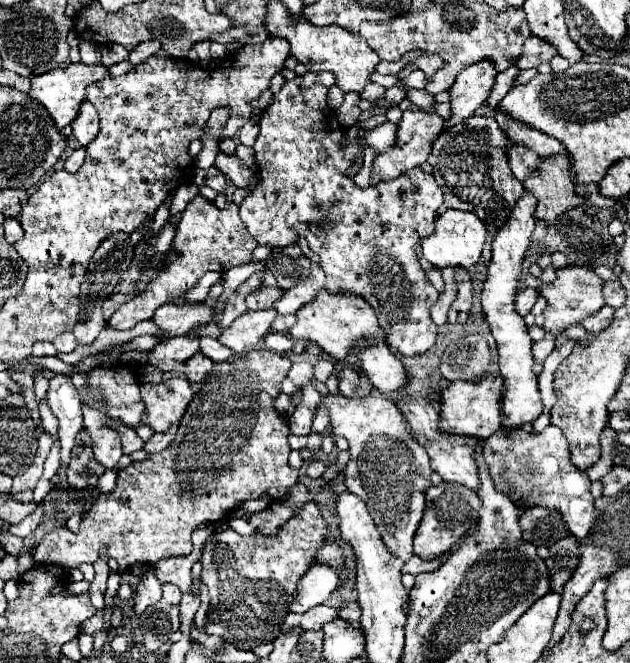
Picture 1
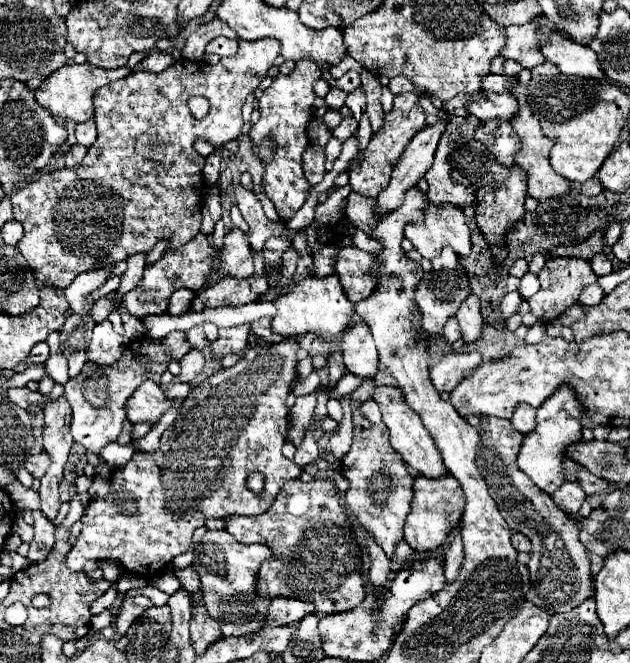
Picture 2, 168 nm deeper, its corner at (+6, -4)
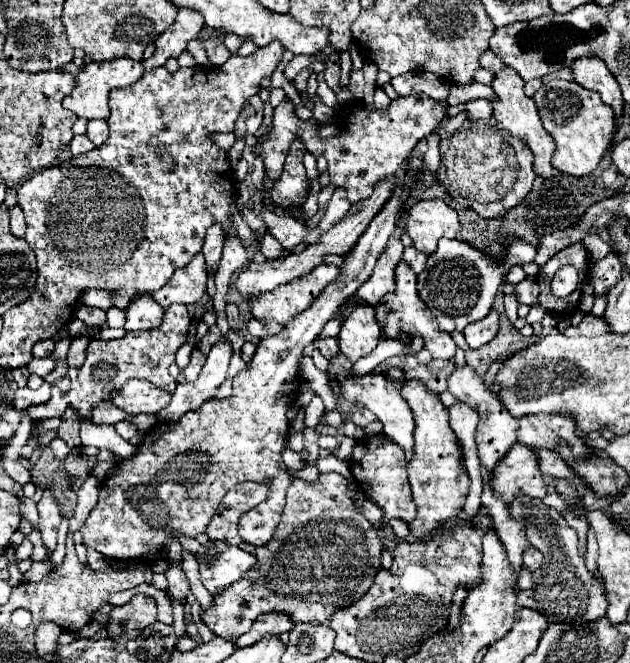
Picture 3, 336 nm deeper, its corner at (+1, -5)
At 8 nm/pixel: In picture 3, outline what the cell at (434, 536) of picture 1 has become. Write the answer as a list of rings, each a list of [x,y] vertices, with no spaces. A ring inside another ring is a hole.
[[[407,380],[401,388],[401,396],[407,400],[415,420],[415,454],[407,464],[407,472],[417,504],[417,516],[409,528],[415,538],[423,538],[463,508],[469,476],[463,464],[463,450],[459,440],[449,426],[449,410],[439,400],[439,394],[425,388],[421,380]]]

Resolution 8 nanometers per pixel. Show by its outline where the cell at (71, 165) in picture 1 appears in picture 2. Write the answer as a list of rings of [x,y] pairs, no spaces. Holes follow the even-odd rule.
[[[72,145],[70,147],[70,151],[68,151],[68,155],[66,155],[66,167],[68,169],[72,169],[72,167],[76,167],[84,157],[86,157],[86,147],[80,147],[80,145]]]

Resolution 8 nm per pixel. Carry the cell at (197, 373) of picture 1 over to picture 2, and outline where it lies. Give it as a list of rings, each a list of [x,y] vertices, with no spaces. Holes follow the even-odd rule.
[[[196,349],[188,351],[188,353],[180,359],[180,365],[182,365],[180,381],[182,381],[182,383],[192,383],[192,381],[196,381],[196,379],[200,377],[202,369],[204,369],[204,363],[206,363],[206,359],[204,359],[204,355],[202,355],[200,351],[196,351]]]

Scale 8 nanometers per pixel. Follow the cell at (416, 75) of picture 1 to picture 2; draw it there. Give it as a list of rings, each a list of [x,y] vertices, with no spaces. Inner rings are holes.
[[[398,75],[398,77],[390,79],[388,89],[390,89],[394,95],[400,95],[400,93],[404,93],[404,91],[412,91],[412,83],[408,83],[408,79],[404,79],[402,75]]]

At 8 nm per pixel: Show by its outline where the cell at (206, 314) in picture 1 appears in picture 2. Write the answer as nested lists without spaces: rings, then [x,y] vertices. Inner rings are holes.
[[[266,273],[260,277],[252,275],[248,279],[232,279],[232,277],[220,279],[192,299],[188,313],[200,313],[206,309],[220,309],[220,307],[242,307],[254,301],[264,291],[268,291]]]

